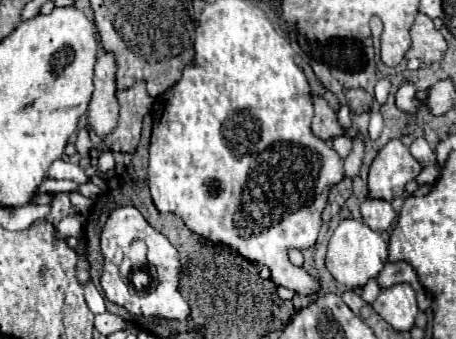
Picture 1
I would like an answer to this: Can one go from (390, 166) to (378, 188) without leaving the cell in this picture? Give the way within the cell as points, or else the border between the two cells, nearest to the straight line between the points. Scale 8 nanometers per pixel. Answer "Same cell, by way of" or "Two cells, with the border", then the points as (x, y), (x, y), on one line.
Same cell, by way of (387, 173)

